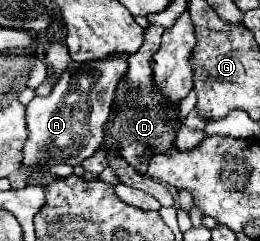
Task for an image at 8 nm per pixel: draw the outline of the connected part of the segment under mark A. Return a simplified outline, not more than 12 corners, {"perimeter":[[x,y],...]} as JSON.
{"perimeter":[[126,56],[72,62],[26,106],[22,168],[102,146]]}

